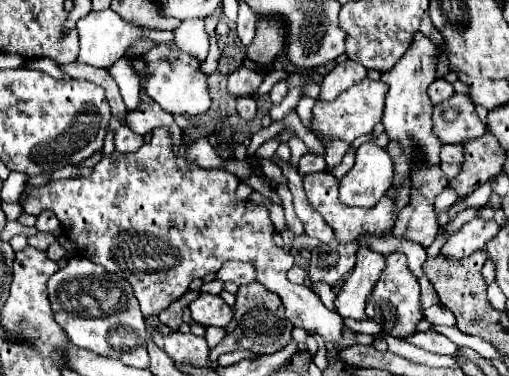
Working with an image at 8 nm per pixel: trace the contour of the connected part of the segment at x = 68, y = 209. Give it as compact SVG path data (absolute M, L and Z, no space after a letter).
M161 126L159 130L151 132L151 140L145 142L135 154L105 154L93 168L93 174L87 178L53 180L43 188L31 188L25 182L23 192L27 196L21 202L23 212L39 216L41 212L51 210L59 218L67 238L75 242L77 256L83 256L93 264L107 268L107 272L117 274L131 284L145 318L157 316L171 302L181 298L195 278L203 278L205 274L217 272L227 260L245 260L255 264L257 282L261 282L265 288L269 288L281 298L285 316L293 326L319 334L325 344L335 344L343 340L343 318L337 312L325 308L321 298L307 286L291 284L287 280L285 274L293 266L293 256L275 244L275 226L269 218L269 210L261 204L237 198L235 192L239 186L239 178L235 174L219 168L205 170L195 162L189 162L187 150L191 142L193 140L183 134L183 148L179 148L179 152L175 154L171 130L167 126Z

